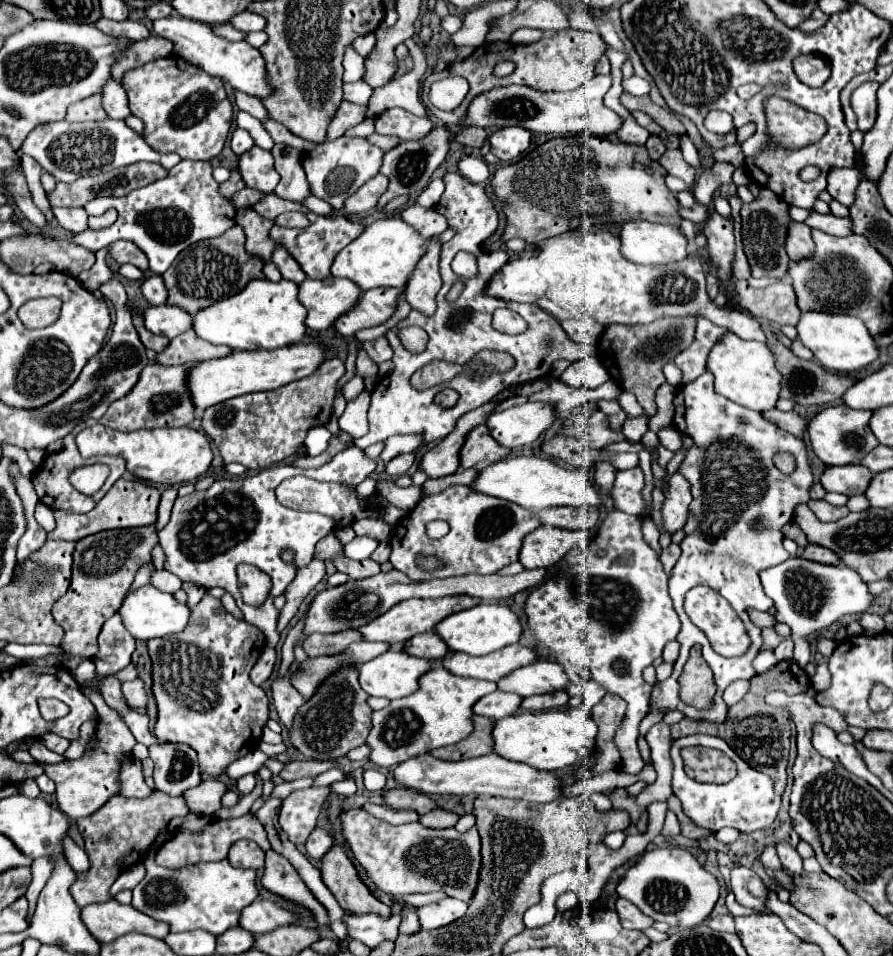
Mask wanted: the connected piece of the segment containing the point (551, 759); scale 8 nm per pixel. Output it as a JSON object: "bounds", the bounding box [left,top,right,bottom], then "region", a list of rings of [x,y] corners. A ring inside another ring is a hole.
{"bounds":[494,705,598,771],"region":[[[582,705],[576,709],[556,709],[556,711],[528,711],[520,715],[510,715],[494,723],[494,745],[496,753],[510,759],[528,763],[536,769],[548,769],[558,771],[564,767],[570,767],[574,763],[586,761],[594,753],[596,745],[596,733],[598,727]]]}

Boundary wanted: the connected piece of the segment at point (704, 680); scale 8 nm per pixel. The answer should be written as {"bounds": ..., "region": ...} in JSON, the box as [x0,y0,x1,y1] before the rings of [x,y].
{"bounds":[678,645,716,709],"region":[[[700,645],[692,647],[682,673],[688,683],[682,683],[682,675],[680,675],[680,679],[678,679],[680,699],[686,705],[692,705],[696,709],[708,709],[712,705],[712,697],[716,693],[716,683],[712,677],[712,669],[706,665],[706,661],[700,653]]]}

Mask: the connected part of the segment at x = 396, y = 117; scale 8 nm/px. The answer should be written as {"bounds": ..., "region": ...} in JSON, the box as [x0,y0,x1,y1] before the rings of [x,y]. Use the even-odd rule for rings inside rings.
{"bounds":[376,107,432,141],"region":[[[402,107],[386,109],[376,119],[376,133],[380,135],[396,135],[402,141],[408,139],[424,139],[424,135],[430,135],[432,123],[430,119],[420,119],[412,113],[408,113]]]}

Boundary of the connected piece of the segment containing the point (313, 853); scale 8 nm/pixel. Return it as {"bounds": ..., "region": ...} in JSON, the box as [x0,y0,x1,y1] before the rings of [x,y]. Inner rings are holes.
{"bounds":[306,827,334,863],"region":[[[314,827],[312,833],[308,835],[306,851],[308,851],[308,855],[310,855],[310,859],[314,863],[320,863],[320,859],[324,857],[324,853],[328,851],[328,847],[332,847],[332,843],[334,843],[334,839],[332,839],[332,835],[326,829]]]}

